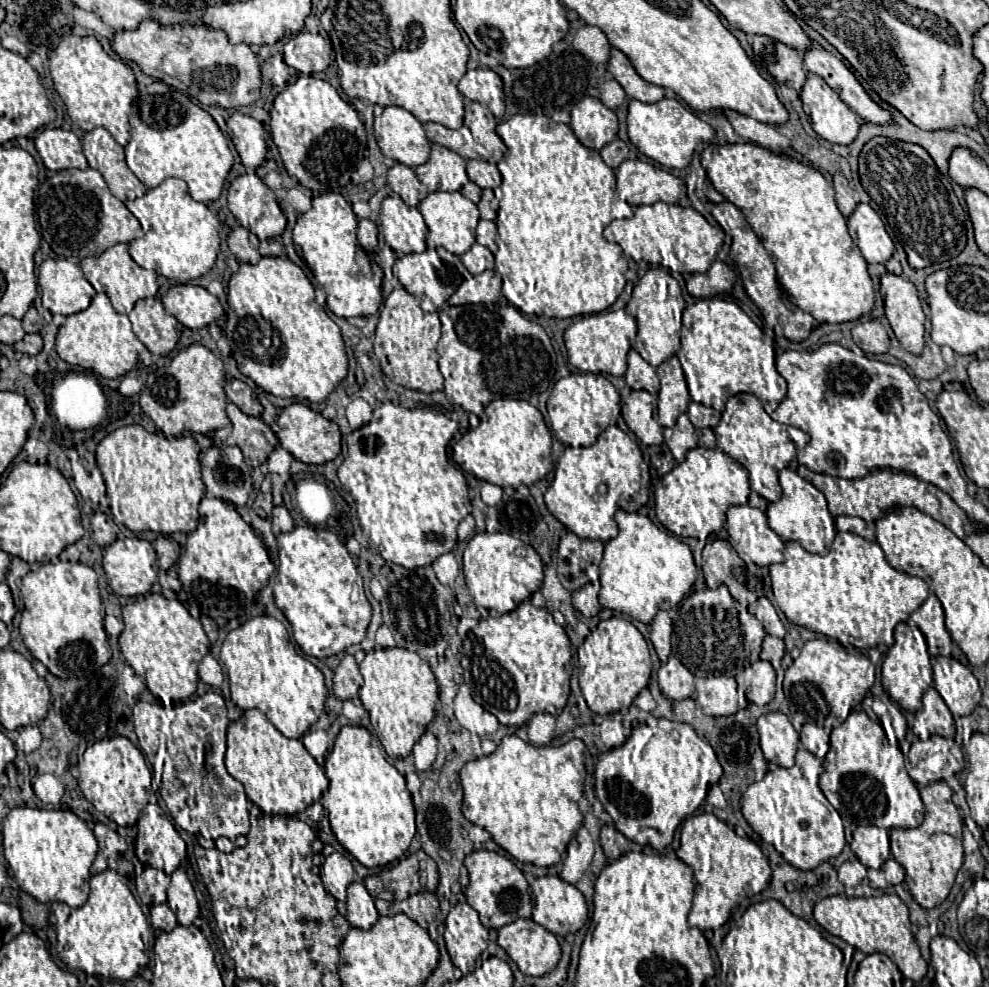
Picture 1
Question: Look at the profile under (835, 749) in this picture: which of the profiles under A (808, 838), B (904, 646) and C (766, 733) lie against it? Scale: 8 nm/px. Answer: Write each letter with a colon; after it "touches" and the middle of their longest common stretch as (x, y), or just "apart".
A: touches (826, 797)
B: touches (895, 703)
C: apart

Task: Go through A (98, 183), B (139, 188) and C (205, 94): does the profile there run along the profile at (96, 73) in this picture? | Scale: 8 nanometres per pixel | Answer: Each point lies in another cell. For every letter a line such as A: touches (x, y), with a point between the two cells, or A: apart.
A: apart
B: touches (109, 132)
C: touches (117, 56)

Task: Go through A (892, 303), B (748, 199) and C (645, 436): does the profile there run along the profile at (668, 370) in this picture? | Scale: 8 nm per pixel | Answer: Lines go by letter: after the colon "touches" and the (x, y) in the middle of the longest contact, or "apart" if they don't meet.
A: apart
B: apart
C: touches (656, 414)

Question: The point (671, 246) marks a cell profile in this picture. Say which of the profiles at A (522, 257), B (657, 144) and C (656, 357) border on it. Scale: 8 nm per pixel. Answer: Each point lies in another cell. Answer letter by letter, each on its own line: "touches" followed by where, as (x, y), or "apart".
A: touches (614, 242)
B: apart
C: touches (661, 267)

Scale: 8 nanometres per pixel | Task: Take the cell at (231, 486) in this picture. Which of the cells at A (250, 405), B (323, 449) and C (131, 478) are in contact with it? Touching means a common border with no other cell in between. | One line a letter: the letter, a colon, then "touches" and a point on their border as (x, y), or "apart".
A: apart
B: apart
C: touches (201, 475)

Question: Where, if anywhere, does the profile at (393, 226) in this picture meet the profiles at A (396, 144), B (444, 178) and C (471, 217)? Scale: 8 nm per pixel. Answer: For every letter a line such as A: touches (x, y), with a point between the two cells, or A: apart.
A: apart
B: apart
C: touches (425, 225)

